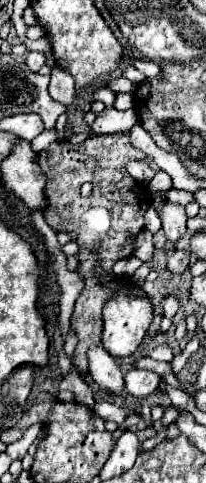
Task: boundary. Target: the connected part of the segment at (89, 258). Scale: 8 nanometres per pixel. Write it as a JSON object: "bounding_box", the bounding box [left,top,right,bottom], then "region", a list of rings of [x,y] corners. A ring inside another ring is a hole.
{"bounding_box":[38,134,150,374],"region":[[[108,134],[108,136],[90,136],[82,144],[68,144],[68,142],[52,142],[46,150],[38,154],[38,164],[42,172],[46,174],[46,208],[44,208],[44,218],[48,226],[54,230],[68,232],[80,246],[80,252],[76,254],[78,258],[78,274],[84,280],[84,290],[80,292],[74,314],[72,314],[72,332],[78,336],[78,346],[72,354],[74,368],[84,374],[88,372],[88,350],[100,344],[102,338],[102,308],[104,304],[116,296],[120,290],[118,276],[112,274],[112,264],[120,258],[128,258],[134,252],[134,236],[144,228],[144,214],[150,208],[150,192],[144,186],[138,186],[138,182],[126,172],[126,164],[130,160],[144,160],[146,154],[130,144],[128,134]],[[104,280],[112,280],[114,286],[104,286]]]}

